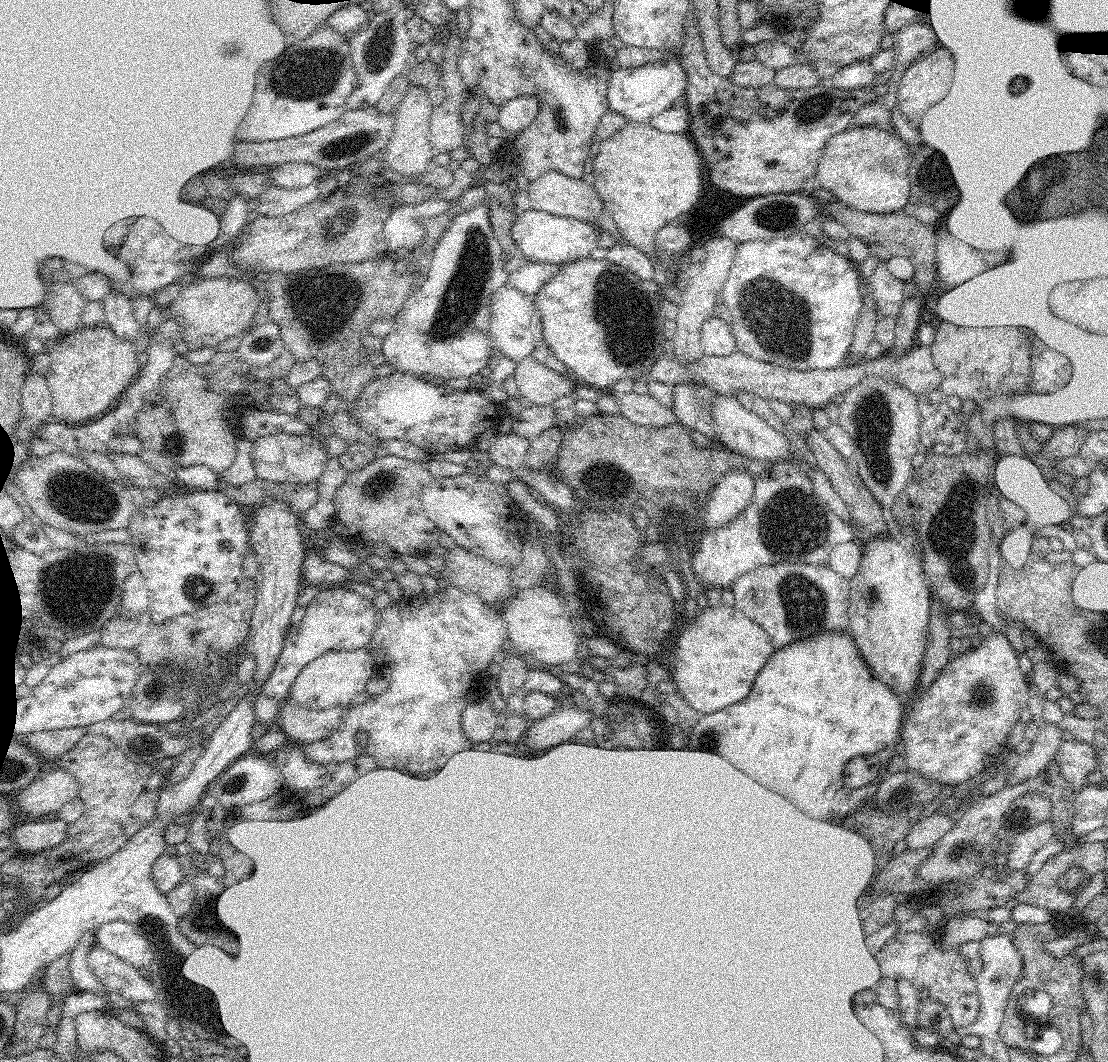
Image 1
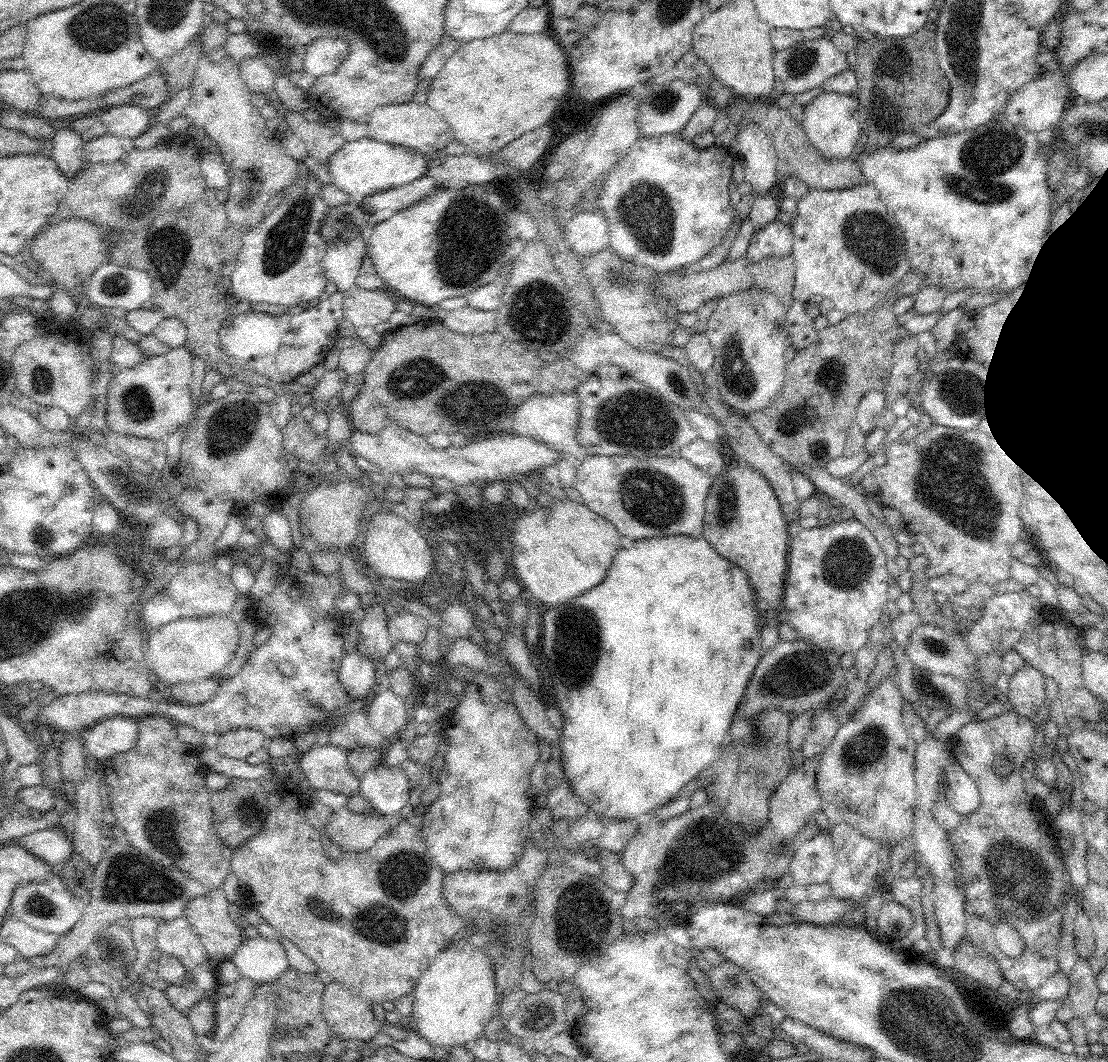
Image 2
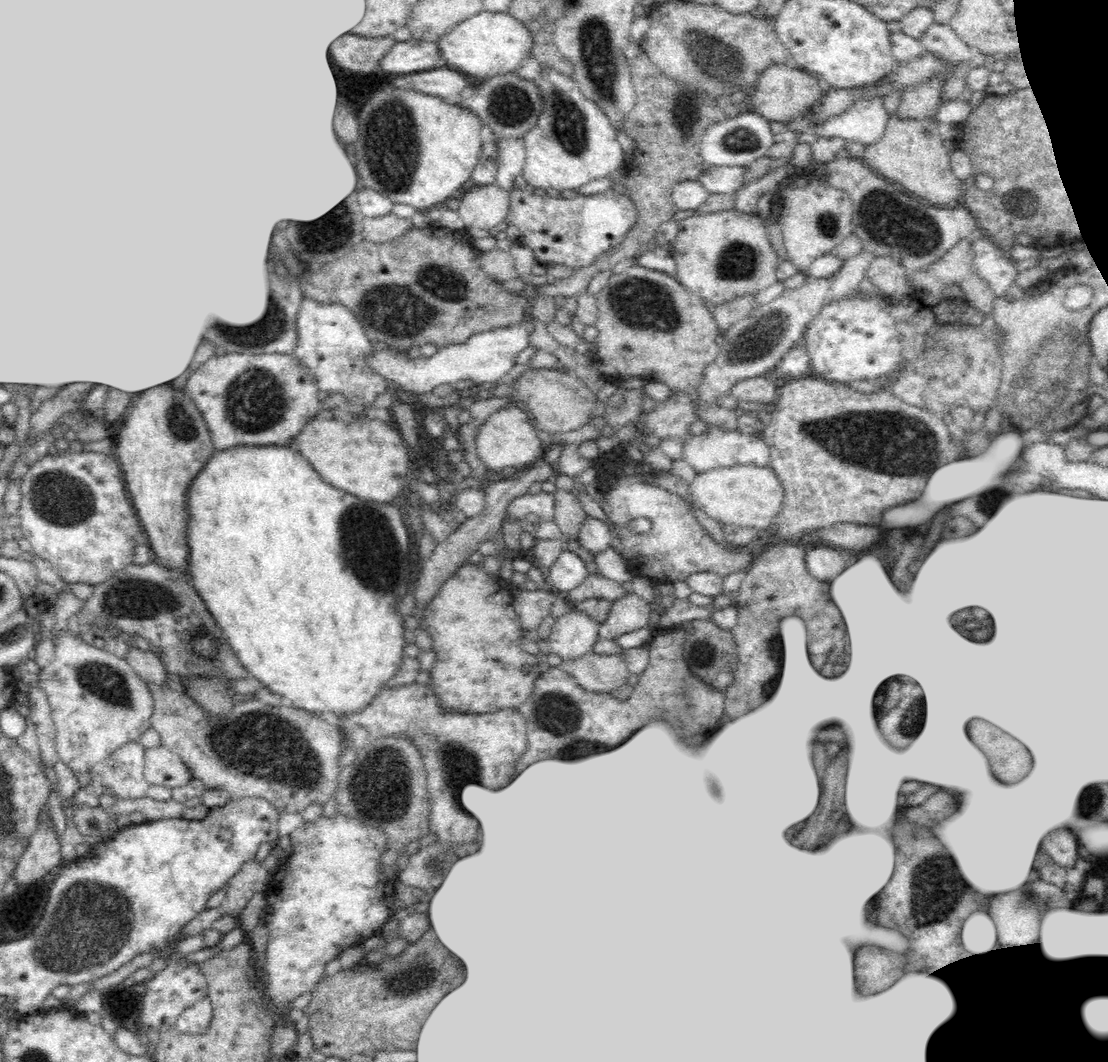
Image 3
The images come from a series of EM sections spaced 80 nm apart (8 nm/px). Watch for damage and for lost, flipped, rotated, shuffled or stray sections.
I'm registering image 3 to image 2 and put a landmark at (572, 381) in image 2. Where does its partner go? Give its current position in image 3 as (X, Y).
(303, 282)

